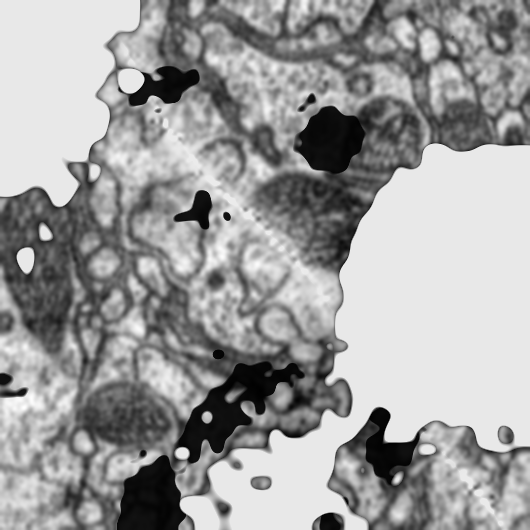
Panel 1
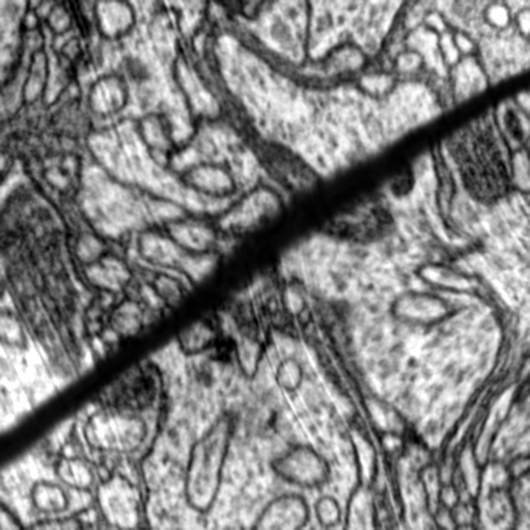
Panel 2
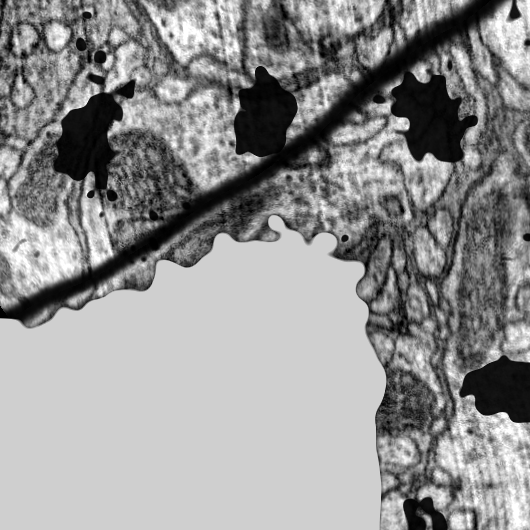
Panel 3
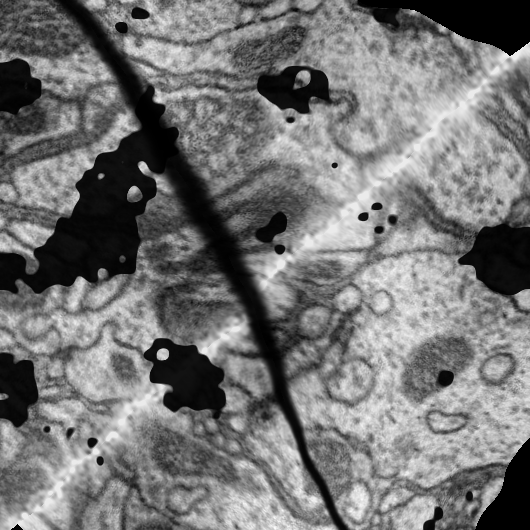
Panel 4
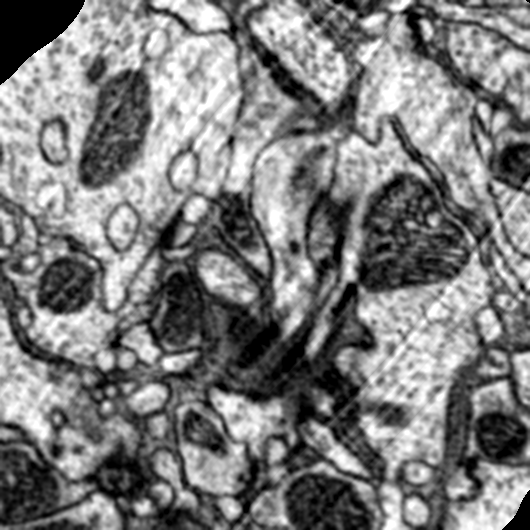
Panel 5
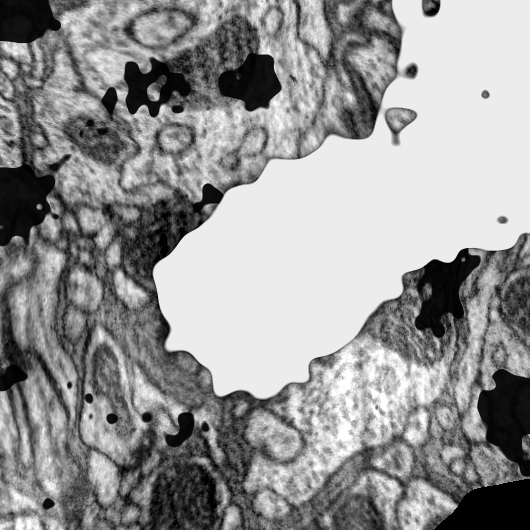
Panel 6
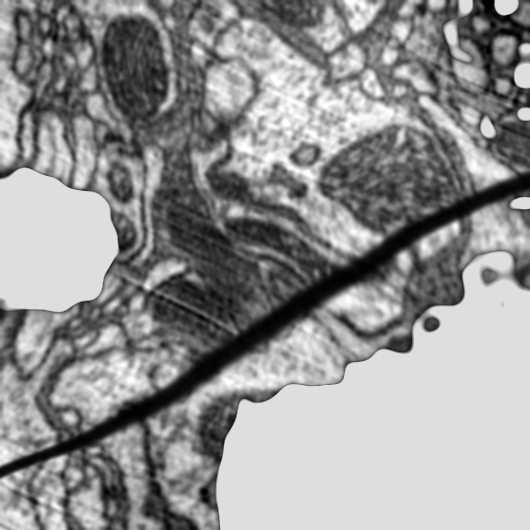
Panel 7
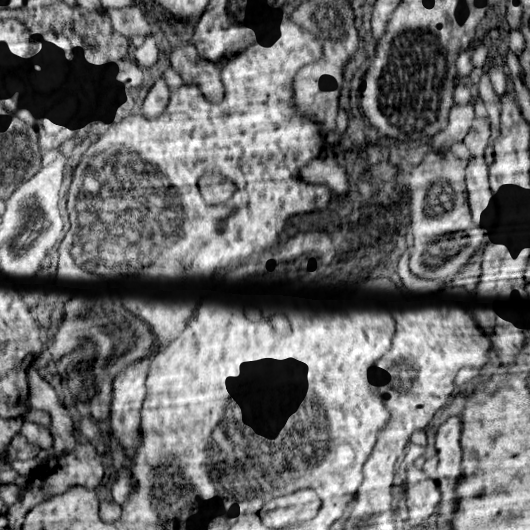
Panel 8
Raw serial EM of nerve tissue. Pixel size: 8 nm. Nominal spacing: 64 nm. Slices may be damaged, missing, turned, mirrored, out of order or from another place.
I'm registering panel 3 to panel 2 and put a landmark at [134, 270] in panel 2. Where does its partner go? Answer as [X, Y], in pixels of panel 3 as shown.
[409, 235]

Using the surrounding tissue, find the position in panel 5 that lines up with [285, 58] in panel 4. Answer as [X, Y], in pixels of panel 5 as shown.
[444, 161]

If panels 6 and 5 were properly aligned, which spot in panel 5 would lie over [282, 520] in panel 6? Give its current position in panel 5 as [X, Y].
[441, 480]

